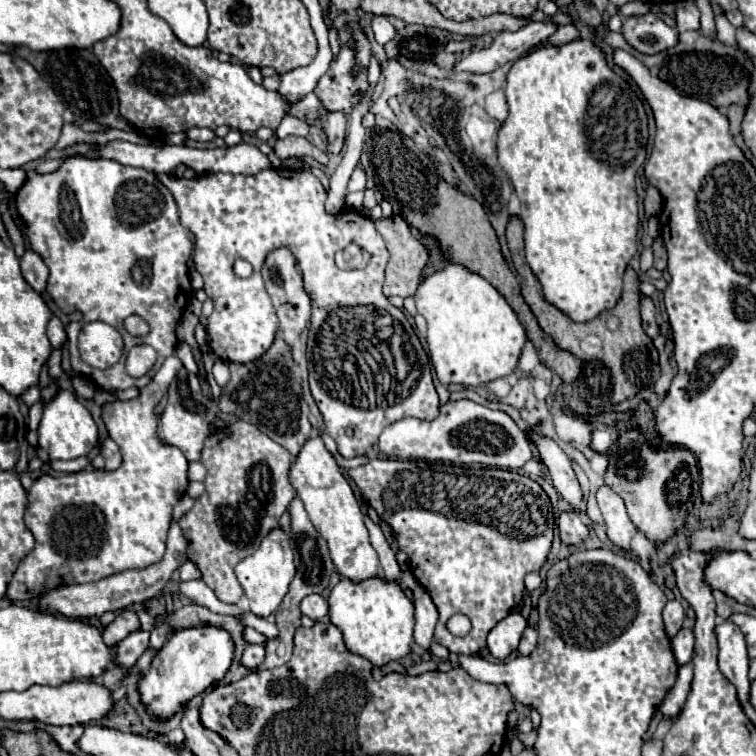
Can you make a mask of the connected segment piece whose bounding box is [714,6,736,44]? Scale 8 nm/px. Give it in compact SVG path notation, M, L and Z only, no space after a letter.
M714 6L714 12L716 12L716 30L718 30L718 38L720 38L724 44L736 44L736 40L734 40L736 28L724 18L720 6Z

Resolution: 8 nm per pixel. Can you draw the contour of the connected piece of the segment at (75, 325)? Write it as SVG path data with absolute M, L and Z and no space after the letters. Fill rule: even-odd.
M74 154L74 156L68 156L60 164L60 168L52 174L36 174L36 170L26 170L26 182L16 194L16 208L22 220L26 222L26 234L30 240L30 248L36 254L40 254L46 266L50 268L48 294L52 296L54 304L64 314L72 314L72 312L82 314L80 320L72 320L66 328L72 368L78 374L92 378L102 390L108 390L108 392L124 390L130 386L142 388L144 384L148 384L148 380L162 366L164 358L174 354L176 350L174 330L178 326L178 320L186 304L192 298L192 288L190 288L190 278L188 278L188 260L190 260L194 246L192 246L188 230L178 220L178 206L170 190L156 178L156 174L144 168L128 168L128 166L120 166L120 162L110 160L110 158L88 158L88 156ZM132 314L138 314L146 320L146 324L150 326L148 336L132 336L124 328L124 318ZM92 320L102 320L114 326L124 338L124 358L120 358L118 364L106 370L96 370L88 366L86 362L82 362L80 352L78 352L76 336L80 328ZM136 344L148 344L158 352L158 360L154 368L142 378L132 378L124 370L126 354Z

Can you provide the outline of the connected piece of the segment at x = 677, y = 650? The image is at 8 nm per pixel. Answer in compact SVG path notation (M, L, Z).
M682 628L676 638L672 638L672 650L676 656L676 662L682 666L686 662L692 660L692 652L694 652L694 632L688 628Z

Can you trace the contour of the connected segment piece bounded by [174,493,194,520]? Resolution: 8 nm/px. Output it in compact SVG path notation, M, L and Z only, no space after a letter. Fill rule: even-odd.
M185 493L182 498L180 498L180 502L174 506L174 518L180 520L180 516L186 514L186 512L192 508L192 504L194 504L194 498L190 498L190 496Z

